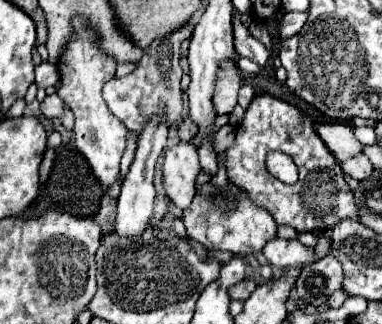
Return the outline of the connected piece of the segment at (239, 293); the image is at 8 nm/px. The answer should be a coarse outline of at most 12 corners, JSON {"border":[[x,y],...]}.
{"border":[[252,278],[230,290],[234,300],[246,300],[256,288]]}

